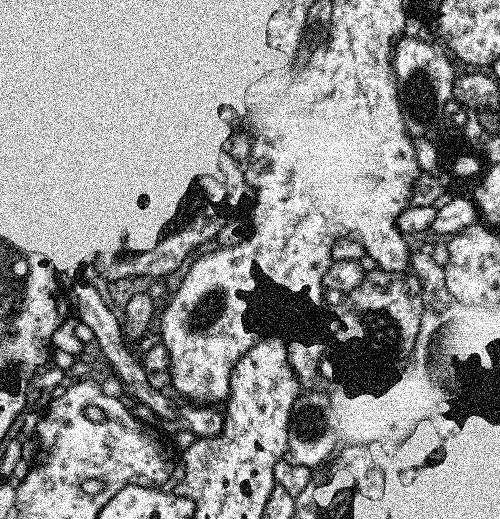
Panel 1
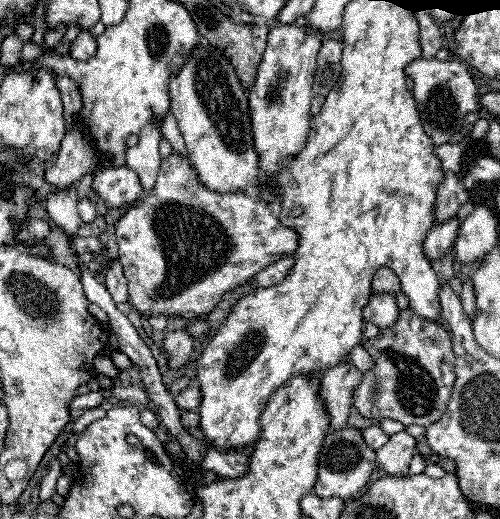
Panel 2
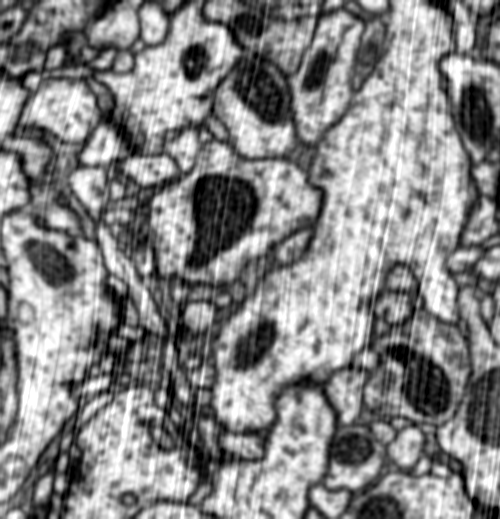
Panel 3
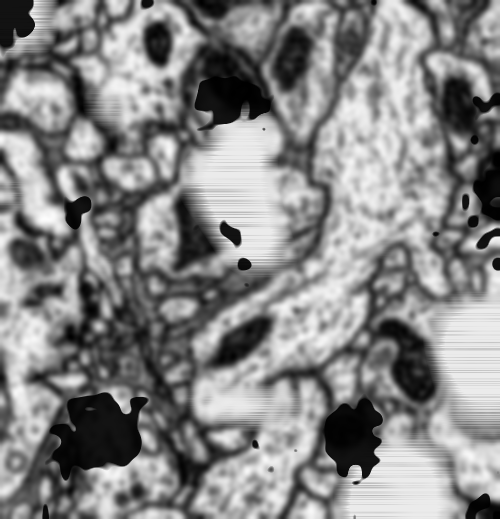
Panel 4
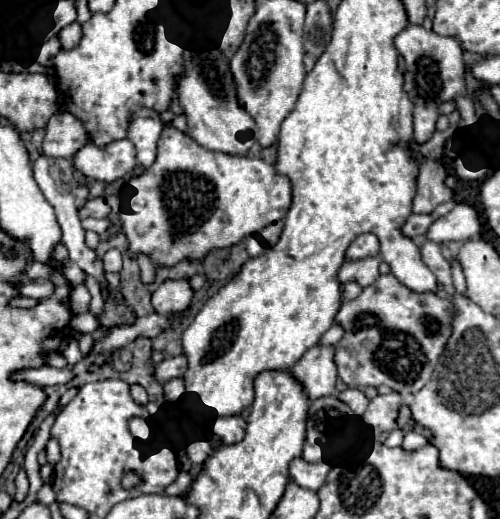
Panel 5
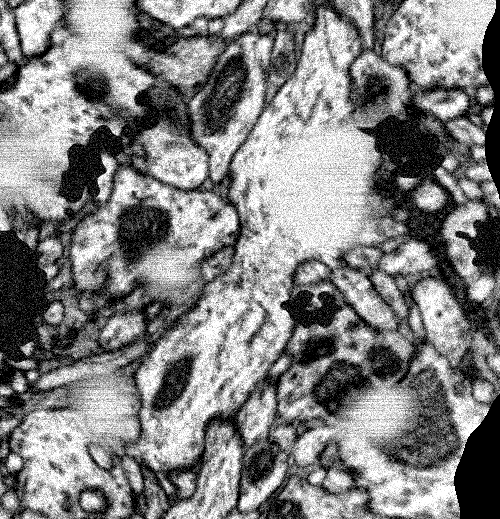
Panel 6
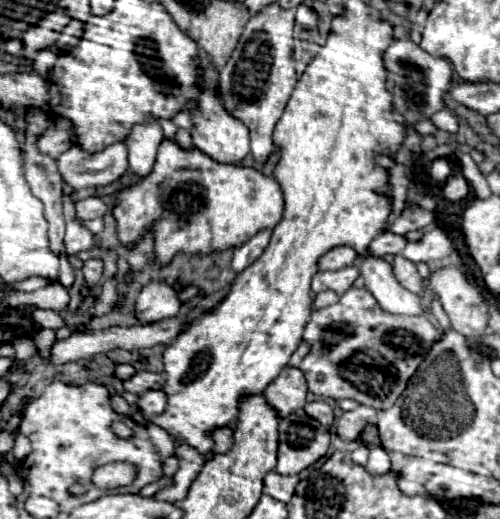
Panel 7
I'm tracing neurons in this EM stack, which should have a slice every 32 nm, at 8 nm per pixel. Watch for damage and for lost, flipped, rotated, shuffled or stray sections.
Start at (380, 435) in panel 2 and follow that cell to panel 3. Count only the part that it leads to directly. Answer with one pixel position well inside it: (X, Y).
(384, 433)

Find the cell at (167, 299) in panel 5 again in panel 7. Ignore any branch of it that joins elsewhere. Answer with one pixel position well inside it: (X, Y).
(155, 301)

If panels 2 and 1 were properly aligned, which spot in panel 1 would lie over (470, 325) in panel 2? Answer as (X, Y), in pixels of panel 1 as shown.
(442, 276)

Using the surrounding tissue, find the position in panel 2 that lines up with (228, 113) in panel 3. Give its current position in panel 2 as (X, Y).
(188, 121)

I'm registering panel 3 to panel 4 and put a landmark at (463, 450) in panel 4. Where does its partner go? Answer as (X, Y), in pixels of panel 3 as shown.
(472, 457)

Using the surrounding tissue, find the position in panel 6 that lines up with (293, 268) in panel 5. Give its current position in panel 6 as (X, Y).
(248, 291)

